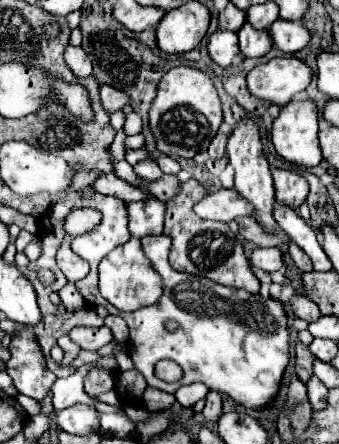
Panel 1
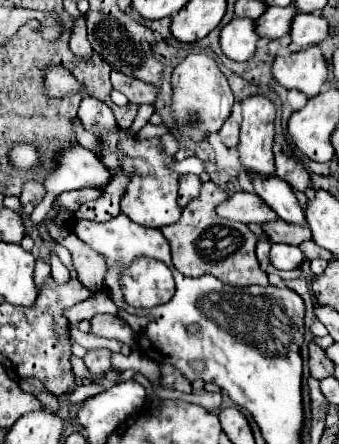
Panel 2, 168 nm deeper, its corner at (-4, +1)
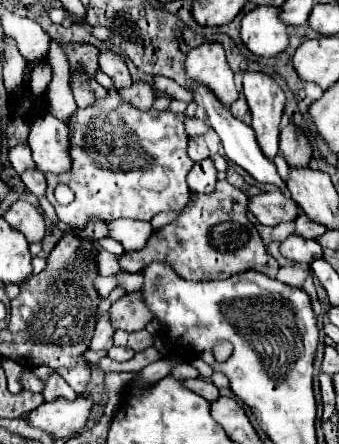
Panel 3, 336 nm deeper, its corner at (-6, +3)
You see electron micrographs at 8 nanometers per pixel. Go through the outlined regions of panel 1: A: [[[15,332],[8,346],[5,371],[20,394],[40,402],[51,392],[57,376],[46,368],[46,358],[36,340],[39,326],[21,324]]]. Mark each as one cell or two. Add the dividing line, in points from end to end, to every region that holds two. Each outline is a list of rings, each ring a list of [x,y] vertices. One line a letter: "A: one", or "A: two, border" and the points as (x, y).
A: one

